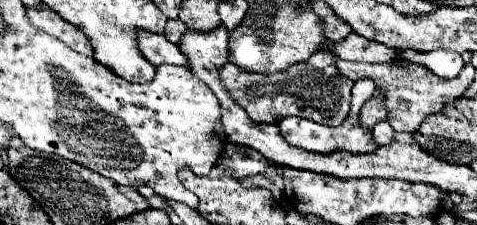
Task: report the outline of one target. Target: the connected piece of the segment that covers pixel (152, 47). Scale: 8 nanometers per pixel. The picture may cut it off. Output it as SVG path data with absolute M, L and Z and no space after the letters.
M139 31L139 49L143 51L145 59L147 59L151 65L155 65L155 67L165 65L165 63L187 67L185 55L179 51L177 45L169 43L163 35Z

